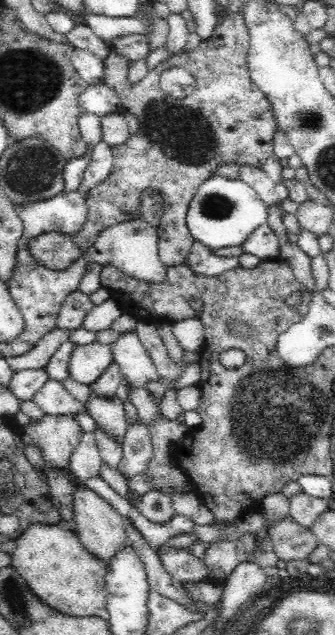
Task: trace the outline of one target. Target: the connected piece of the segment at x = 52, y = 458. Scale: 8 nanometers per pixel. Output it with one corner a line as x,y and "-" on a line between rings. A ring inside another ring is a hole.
45,414
37,423
22,426
20,440
40,447
46,470
59,468
69,475
68,460
84,434
77,418
76,414

